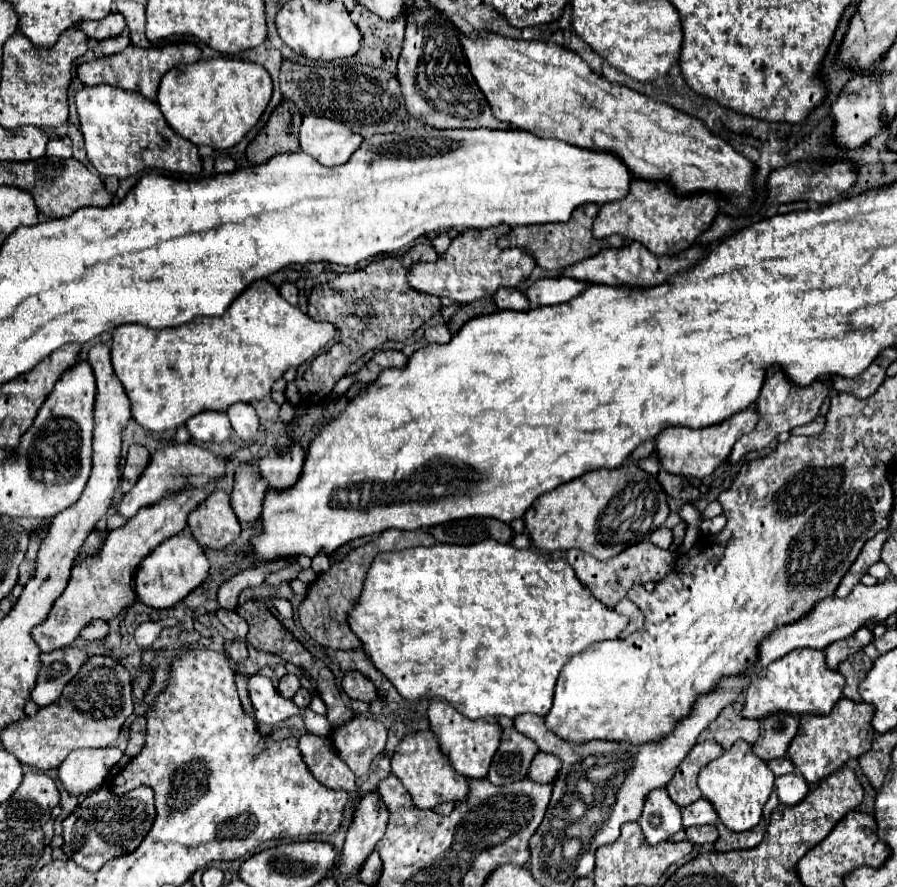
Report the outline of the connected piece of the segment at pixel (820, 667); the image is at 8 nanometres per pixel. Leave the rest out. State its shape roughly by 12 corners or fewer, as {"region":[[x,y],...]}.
{"region":[[793,650],[745,690],[743,716],[833,710],[845,676]]}

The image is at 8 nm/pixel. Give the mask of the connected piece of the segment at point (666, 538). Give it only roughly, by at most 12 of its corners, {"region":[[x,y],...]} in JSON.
{"region":[[657,528],[651,542],[659,548],[669,548],[673,532]]}

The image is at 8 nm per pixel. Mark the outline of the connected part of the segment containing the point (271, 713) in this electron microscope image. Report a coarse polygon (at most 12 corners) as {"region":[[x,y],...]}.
{"region":[[255,674],[249,696],[255,720],[275,726],[299,714],[298,708],[277,692],[273,682]]}

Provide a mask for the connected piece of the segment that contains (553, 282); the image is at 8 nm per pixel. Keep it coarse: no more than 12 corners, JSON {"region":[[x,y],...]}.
{"region":[[569,276],[537,278],[525,290],[531,308],[569,302],[589,284]]}

